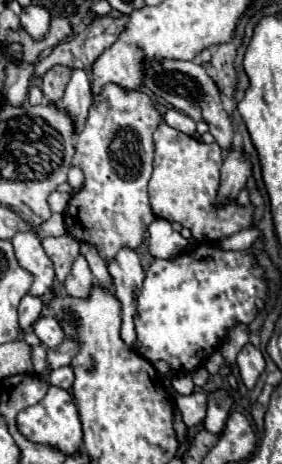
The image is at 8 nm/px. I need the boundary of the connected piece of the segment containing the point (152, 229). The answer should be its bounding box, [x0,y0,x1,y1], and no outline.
[147,220,197,258]

